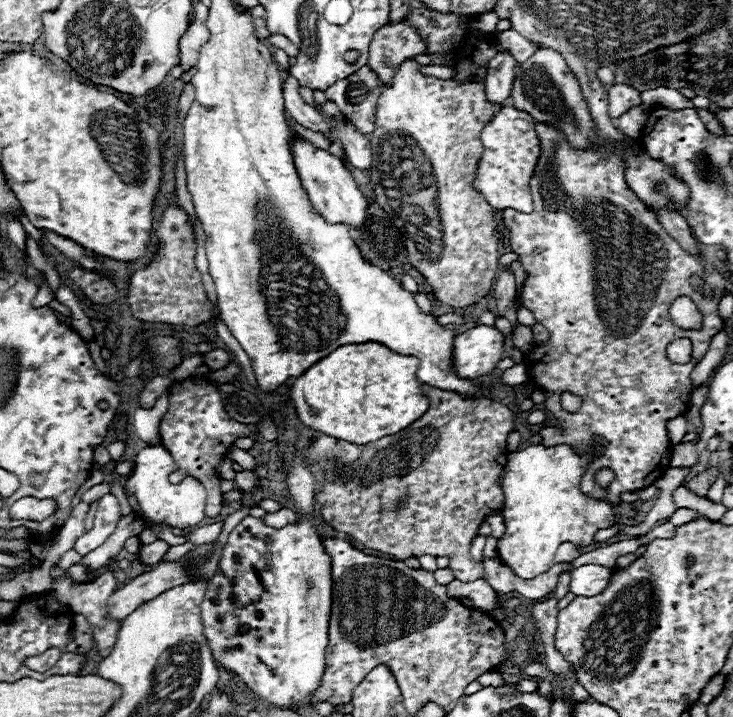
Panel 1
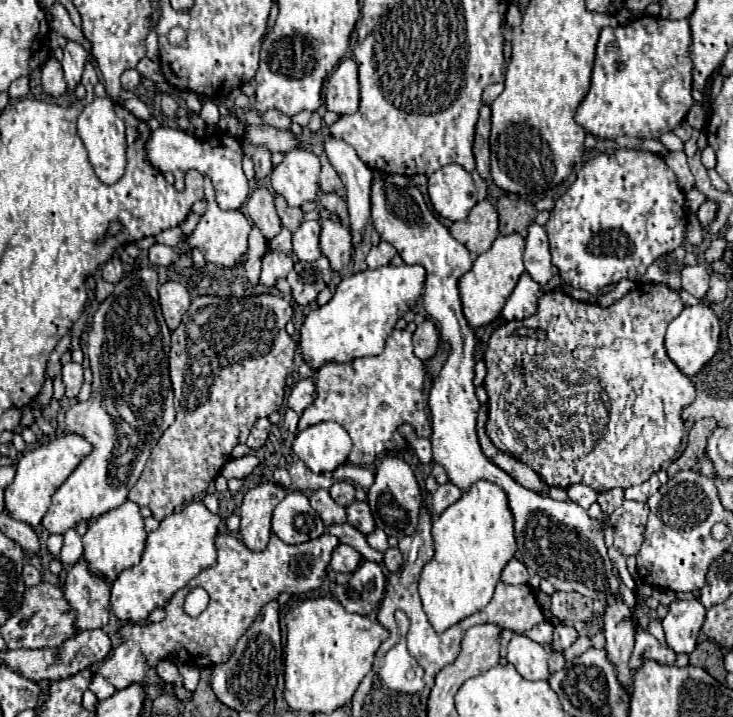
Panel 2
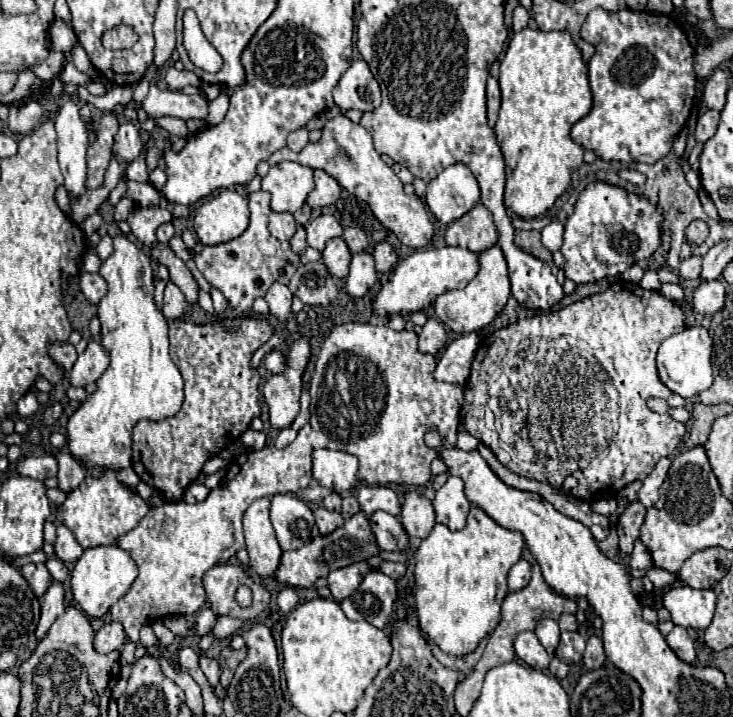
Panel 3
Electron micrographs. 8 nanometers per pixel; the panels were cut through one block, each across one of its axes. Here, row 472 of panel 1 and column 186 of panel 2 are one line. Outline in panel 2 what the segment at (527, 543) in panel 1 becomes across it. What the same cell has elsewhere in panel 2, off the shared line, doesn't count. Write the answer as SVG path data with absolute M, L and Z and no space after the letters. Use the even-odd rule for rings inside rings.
M200 498L188 502L180 512L166 516L160 522L160 528L148 534L140 564L124 570L112 584L110 604L116 618L124 622L144 622L152 610L164 608L176 590L184 588L184 584L188 584L204 568L214 566L214 538L218 534L220 522L222 518L210 512Z

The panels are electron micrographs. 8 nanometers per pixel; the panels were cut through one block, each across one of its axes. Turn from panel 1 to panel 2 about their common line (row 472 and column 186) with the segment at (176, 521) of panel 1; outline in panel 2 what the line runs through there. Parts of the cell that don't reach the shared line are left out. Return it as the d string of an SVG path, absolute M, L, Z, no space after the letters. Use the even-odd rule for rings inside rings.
M160 126L154 130L146 142L146 160L158 168L160 172L172 172L176 182L176 190L184 190L184 172L186 170L198 170L200 174L208 176L212 180L216 202L222 210L238 210L246 198L248 198L248 178L242 172L242 142L238 142L232 136L212 136L212 138L196 138L194 134L188 134L184 130L174 130L168 126Z

